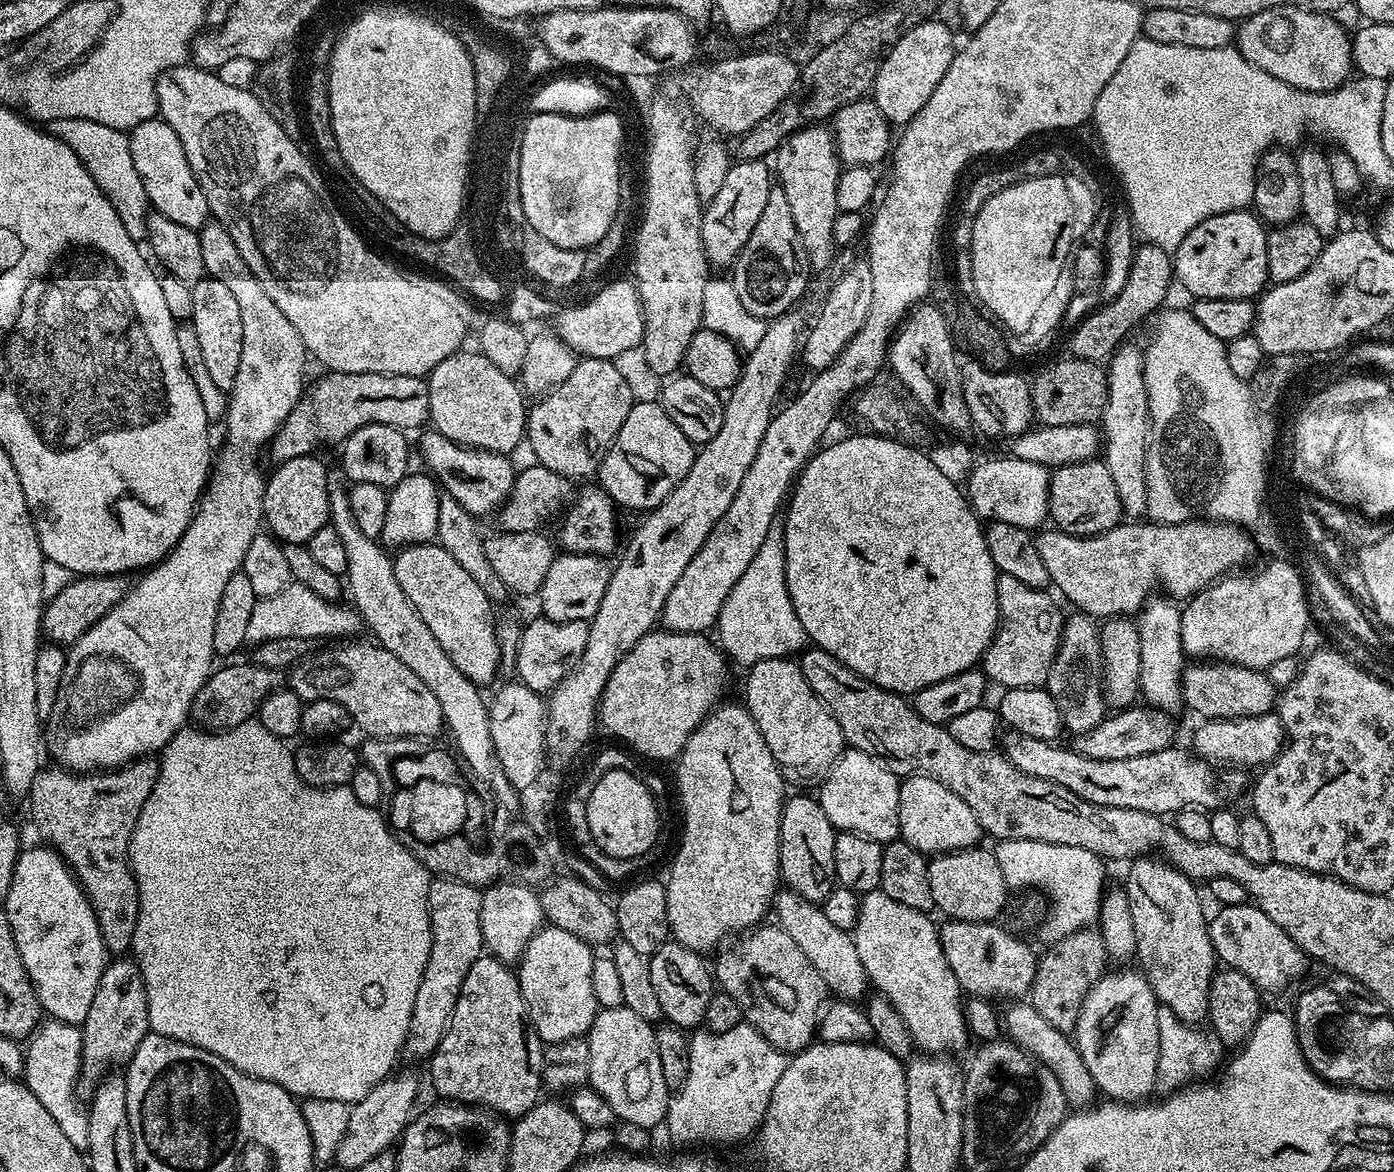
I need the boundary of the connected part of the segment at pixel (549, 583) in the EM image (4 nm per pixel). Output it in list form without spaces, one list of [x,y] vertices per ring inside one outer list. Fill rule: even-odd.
[[[564,552],[553,559],[538,593],[543,619],[554,622],[592,621],[598,614],[598,605],[606,594],[606,586],[612,577],[612,568],[603,555]]]

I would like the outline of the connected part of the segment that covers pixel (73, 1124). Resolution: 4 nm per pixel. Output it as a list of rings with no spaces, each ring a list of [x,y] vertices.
[[[54,1019],[45,1021],[29,1039],[30,1046],[24,1052],[22,1076],[31,1093],[46,1107],[70,1144],[84,1152],[89,1146],[89,1118],[75,1094],[76,1082],[79,1082],[83,1069],[82,1032],[79,1025]]]

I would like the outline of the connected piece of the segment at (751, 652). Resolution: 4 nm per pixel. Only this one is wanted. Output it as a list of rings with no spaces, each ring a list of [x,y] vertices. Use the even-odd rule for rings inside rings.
[[[777,518],[770,530],[766,530],[766,538],[762,546],[758,546],[758,554],[754,554],[750,566],[746,566],[742,578],[734,582],[734,590],[730,590],[722,610],[716,616],[714,632],[720,635],[719,647],[733,665],[751,666],[770,658],[792,658],[803,652],[809,643],[786,586],[783,519]]]

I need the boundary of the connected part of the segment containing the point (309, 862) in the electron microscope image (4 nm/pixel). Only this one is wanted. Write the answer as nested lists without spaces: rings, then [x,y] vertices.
[[[253,718],[242,722],[236,728],[227,730],[201,730],[196,726],[185,726],[174,734],[174,738],[162,749],[162,755],[158,763],[160,773],[152,787],[150,798],[142,806],[142,814],[138,814],[136,825],[130,838],[128,847],[128,865],[138,886],[138,922],[134,926],[134,938],[130,949],[142,978],[146,982],[146,998],[148,999],[148,1027],[157,1036],[174,1038],[178,1042],[186,1042],[190,1046],[198,1046],[202,1050],[210,1050],[210,1054],[218,1054],[230,1066],[242,1070],[259,1080],[274,1082],[282,1086],[282,1090],[289,1092],[291,1096],[309,1100],[310,1098],[334,1098],[334,1102],[346,1102],[353,1105],[358,1103],[374,1086],[393,1075],[397,1067],[396,1059],[401,1059],[406,1034],[410,1030],[410,1018],[414,1014],[414,997],[418,994],[418,982],[422,982],[422,974],[426,970],[426,962],[430,958],[432,949],[432,927],[430,926],[430,914],[428,913],[428,891],[432,885],[430,873],[421,864],[420,859],[412,852],[411,848],[405,846],[397,833],[393,832],[389,821],[383,820],[377,809],[364,806],[354,798],[351,787],[342,788],[312,788],[300,777],[296,769],[296,758],[293,749],[279,740],[266,726],[262,726],[259,719]]]

